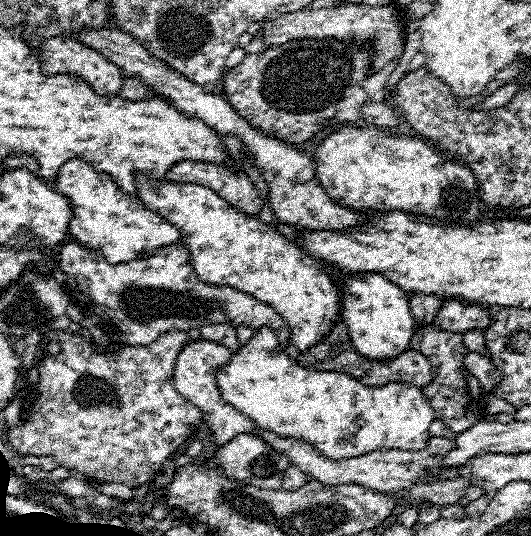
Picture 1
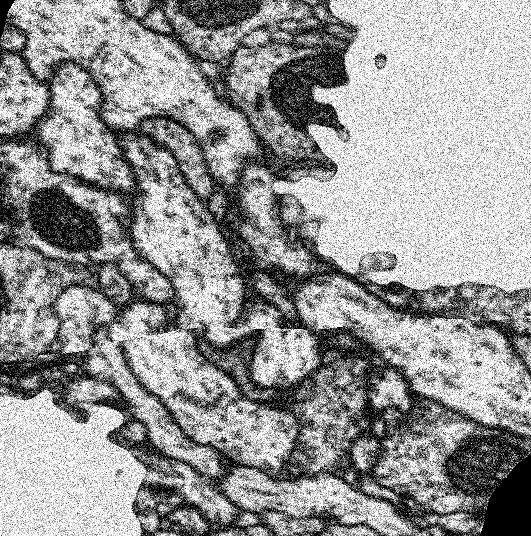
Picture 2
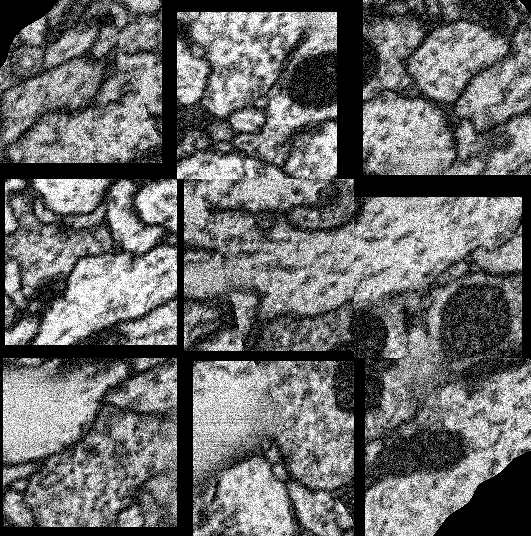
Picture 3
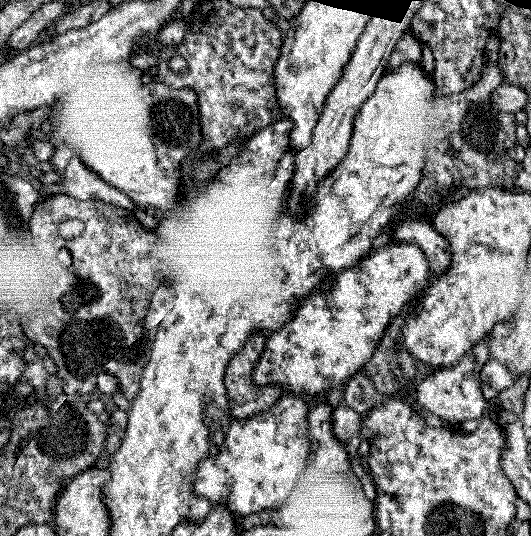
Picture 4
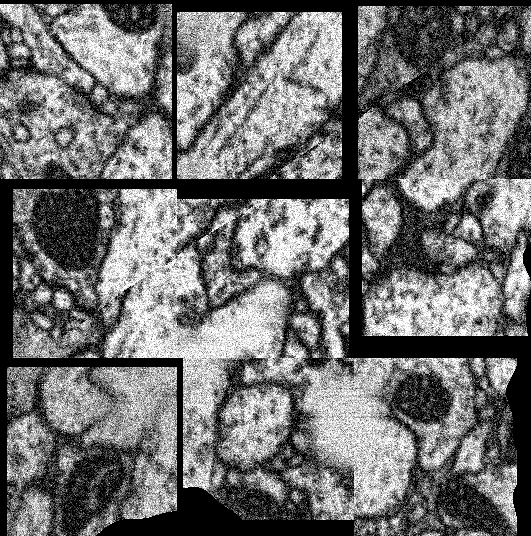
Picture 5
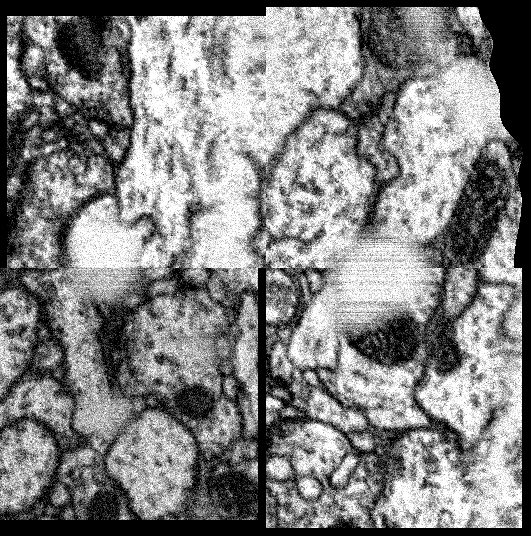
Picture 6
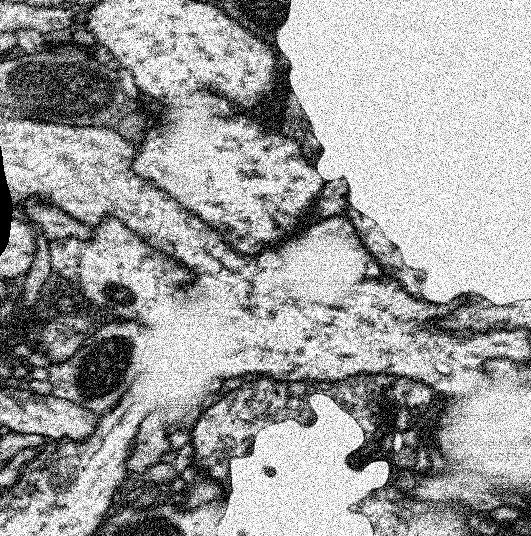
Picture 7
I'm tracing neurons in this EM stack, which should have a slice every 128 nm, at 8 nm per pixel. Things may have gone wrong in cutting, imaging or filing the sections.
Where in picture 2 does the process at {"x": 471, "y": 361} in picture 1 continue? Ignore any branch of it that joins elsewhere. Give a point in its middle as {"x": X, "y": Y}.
{"x": 364, "y": 452}

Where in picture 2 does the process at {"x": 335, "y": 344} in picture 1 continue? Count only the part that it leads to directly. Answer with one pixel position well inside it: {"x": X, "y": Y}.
{"x": 235, "y": 360}

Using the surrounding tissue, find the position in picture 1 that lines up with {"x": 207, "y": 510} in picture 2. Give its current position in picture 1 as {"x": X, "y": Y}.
{"x": 388, "y": 510}

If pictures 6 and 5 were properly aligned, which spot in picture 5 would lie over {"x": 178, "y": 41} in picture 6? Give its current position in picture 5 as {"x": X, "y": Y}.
{"x": 157, "y": 233}

